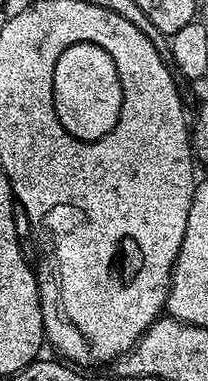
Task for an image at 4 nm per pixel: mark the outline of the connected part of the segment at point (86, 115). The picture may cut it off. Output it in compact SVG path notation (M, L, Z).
M80 42L60 51L55 62L51 93L59 124L78 140L100 140L117 124L122 109L121 78L114 59L101 46Z

